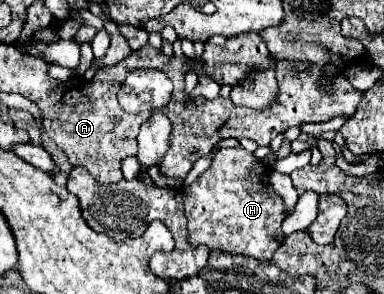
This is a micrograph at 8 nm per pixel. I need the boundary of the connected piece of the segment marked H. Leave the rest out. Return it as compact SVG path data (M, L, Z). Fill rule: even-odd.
M242 147L220 149L212 159L210 169L182 189L190 245L206 245L208 249L270 261L284 241L280 227L288 215L282 197L270 185L270 171L270 165L264 165Z

